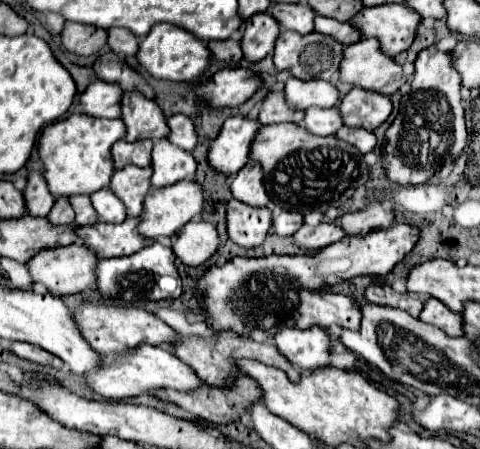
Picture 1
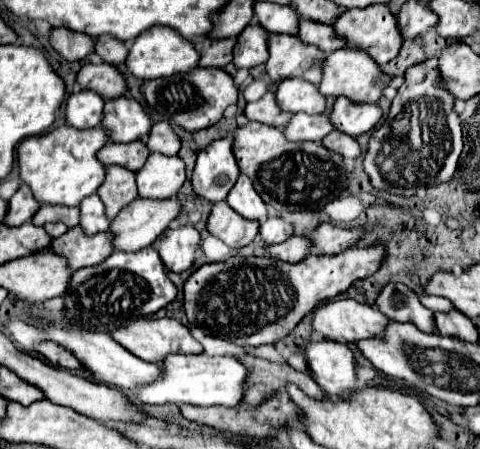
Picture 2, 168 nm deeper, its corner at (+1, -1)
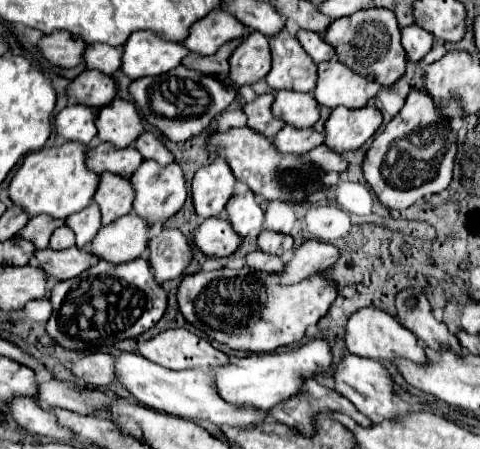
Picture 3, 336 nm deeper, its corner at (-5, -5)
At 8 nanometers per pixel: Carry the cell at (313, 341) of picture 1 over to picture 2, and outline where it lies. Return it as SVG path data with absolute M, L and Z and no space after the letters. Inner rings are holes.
M311 339L299 347L299 355L305 357L311 377L323 393L347 397L357 389L355 361L347 345L329 339Z

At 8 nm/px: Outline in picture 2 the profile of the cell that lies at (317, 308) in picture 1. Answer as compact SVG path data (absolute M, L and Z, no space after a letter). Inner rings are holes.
M337 299L321 303L313 309L311 325L321 337L337 341L343 337L345 343L383 335L387 317L371 305L357 303L355 299Z

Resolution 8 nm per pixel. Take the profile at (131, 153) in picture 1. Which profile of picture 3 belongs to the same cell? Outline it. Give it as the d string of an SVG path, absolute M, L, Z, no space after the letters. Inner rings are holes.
M99 143L97 147L87 149L87 167L91 171L99 173L115 173L121 175L123 179L129 179L131 173L143 163L143 157L139 157L139 151L135 147L125 147L125 149L115 149L113 145Z

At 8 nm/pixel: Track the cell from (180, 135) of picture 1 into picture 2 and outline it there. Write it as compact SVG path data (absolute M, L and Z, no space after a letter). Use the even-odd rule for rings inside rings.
M159 121L153 125L149 139L147 139L149 151L157 151L163 155L177 155L181 149L181 139L173 131L169 121Z

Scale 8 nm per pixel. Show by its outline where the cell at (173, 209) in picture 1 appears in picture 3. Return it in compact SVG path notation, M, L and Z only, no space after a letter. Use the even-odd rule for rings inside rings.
M135 213L123 215L99 229L89 243L89 253L113 265L127 263L145 253L149 241L147 233L149 225L141 217L135 217Z

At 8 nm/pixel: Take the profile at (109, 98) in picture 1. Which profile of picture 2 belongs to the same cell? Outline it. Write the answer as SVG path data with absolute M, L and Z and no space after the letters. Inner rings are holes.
M91 89L73 93L67 99L67 123L77 129L97 127L103 121L103 105L105 99Z

